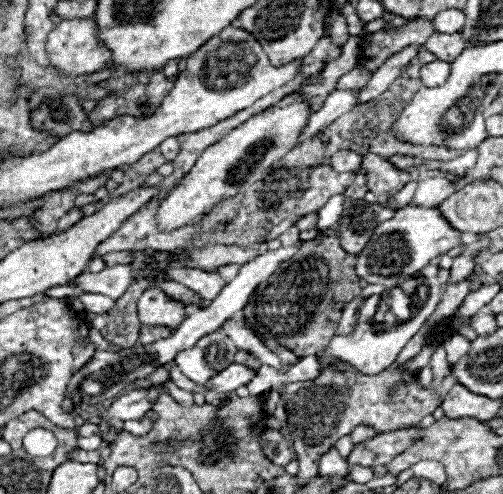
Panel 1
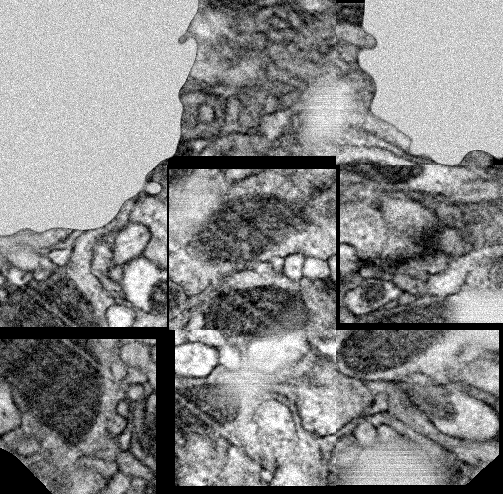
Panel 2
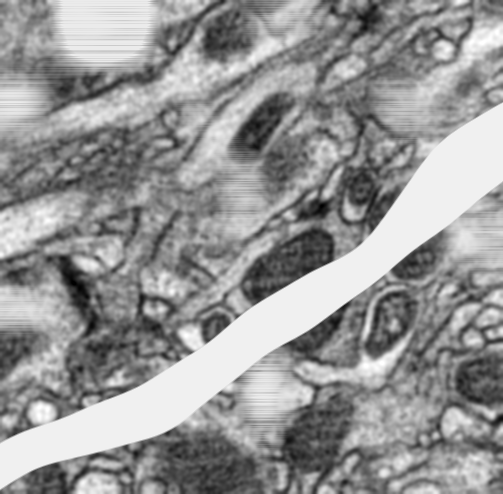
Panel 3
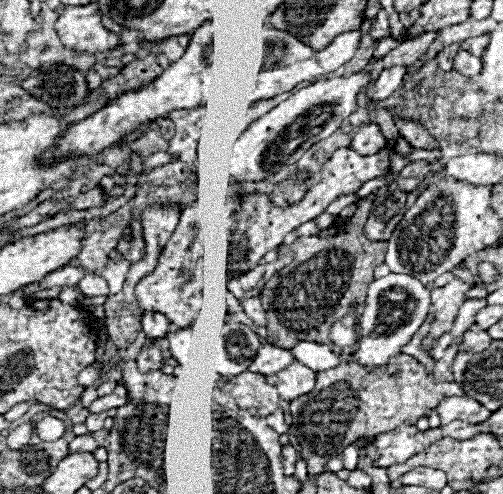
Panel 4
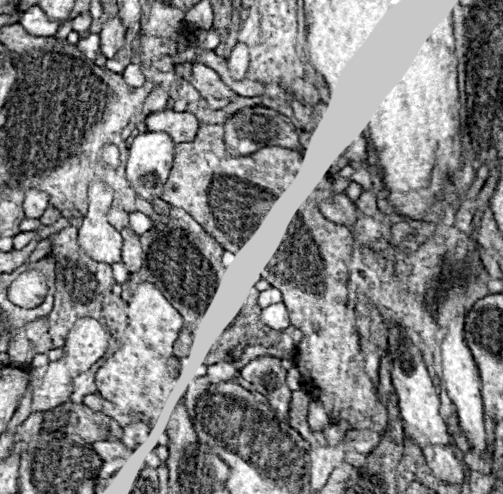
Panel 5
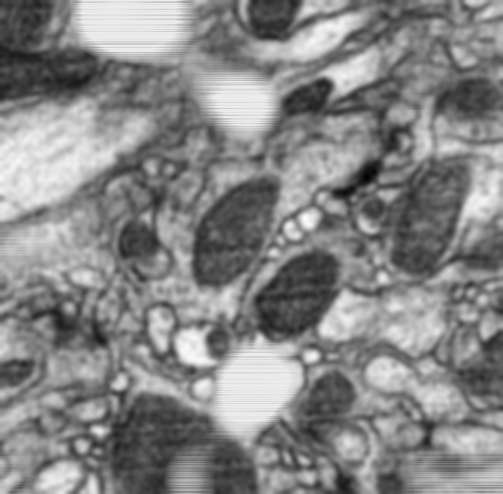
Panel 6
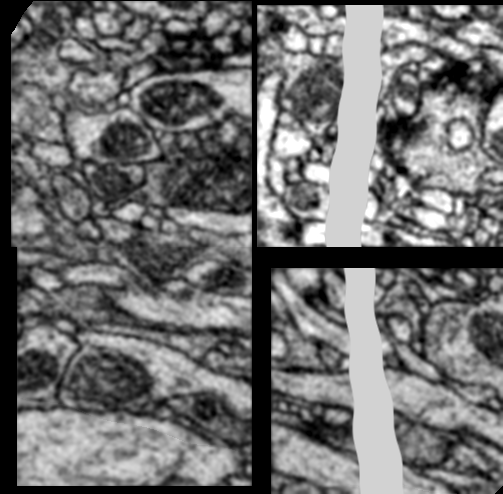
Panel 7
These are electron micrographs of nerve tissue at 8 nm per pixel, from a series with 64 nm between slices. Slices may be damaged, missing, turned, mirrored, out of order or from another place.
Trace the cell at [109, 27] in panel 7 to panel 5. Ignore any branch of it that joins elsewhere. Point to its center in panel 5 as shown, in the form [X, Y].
[138, 433]

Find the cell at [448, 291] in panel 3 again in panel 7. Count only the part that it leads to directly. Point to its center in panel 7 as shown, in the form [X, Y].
[93, 88]

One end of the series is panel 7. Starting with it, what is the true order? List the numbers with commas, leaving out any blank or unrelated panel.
7, 1, 3, 4, 2, 6, 5

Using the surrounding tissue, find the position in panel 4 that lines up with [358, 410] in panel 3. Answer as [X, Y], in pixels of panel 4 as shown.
[359, 398]

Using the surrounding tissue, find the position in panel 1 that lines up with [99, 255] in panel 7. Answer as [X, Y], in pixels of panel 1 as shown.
[322, 145]

